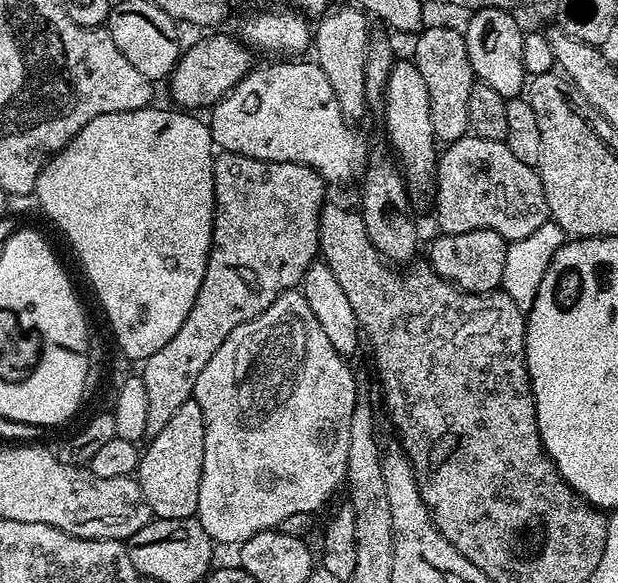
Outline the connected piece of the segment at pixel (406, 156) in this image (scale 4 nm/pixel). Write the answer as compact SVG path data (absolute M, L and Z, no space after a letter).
M395 59L391 73L388 74L384 111L386 110L386 132L390 135L389 147L395 148L397 159L404 169L404 176L411 185L422 184L436 172L436 161L440 155L436 147L430 103L428 102L428 86L424 86L424 78L414 64L413 59Z

